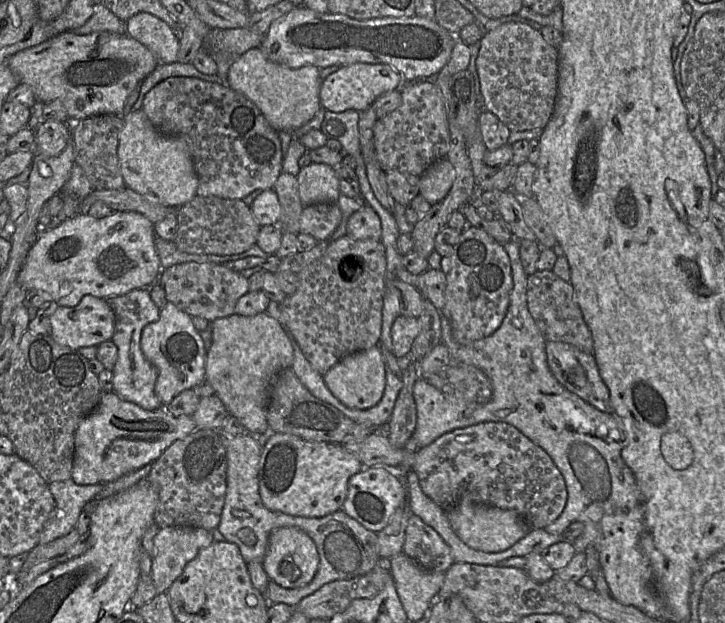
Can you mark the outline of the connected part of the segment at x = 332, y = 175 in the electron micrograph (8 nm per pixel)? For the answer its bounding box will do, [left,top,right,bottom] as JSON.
[297,163,340,206]

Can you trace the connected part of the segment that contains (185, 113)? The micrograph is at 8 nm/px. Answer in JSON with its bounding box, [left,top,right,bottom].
[141,77,284,200]

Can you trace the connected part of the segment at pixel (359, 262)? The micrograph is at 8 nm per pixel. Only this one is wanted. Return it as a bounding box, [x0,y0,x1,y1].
[280,235,386,376]

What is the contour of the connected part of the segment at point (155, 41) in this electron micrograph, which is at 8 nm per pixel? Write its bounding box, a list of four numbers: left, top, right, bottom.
[126,12,179,64]

